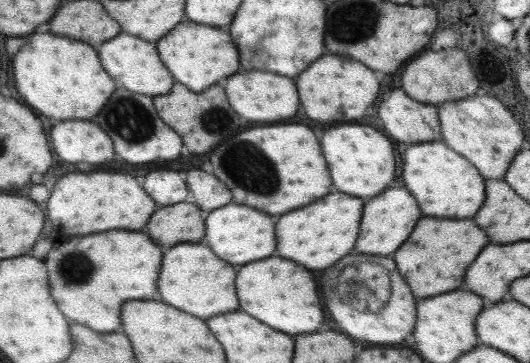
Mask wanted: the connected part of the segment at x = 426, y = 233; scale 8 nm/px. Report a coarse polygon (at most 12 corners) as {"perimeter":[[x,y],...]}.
{"perimeter":[[422,217],[392,253],[414,297],[458,289],[488,243],[470,219]]}

